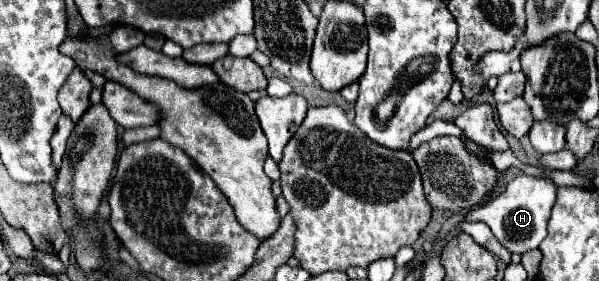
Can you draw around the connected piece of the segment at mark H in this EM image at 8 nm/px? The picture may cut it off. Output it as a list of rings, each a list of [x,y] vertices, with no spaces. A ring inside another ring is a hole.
[[[519,175],[513,181],[507,183],[505,191],[493,199],[489,199],[485,205],[477,207],[466,217],[465,222],[483,221],[491,227],[493,235],[497,241],[509,251],[509,253],[519,253],[511,255],[511,265],[517,265],[521,261],[521,255],[525,251],[537,249],[541,241],[547,235],[547,221],[549,221],[549,211],[553,207],[557,187],[549,179],[541,177],[531,177],[531,175]]]

